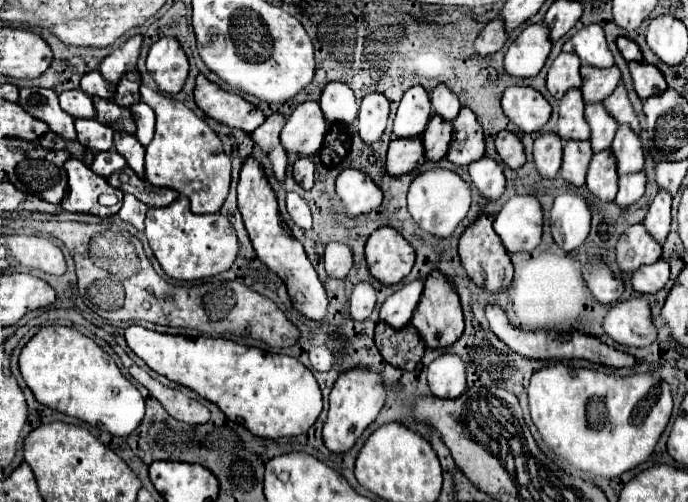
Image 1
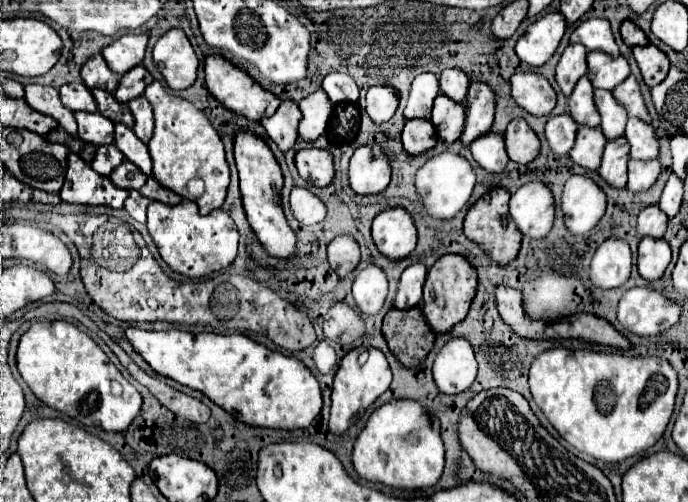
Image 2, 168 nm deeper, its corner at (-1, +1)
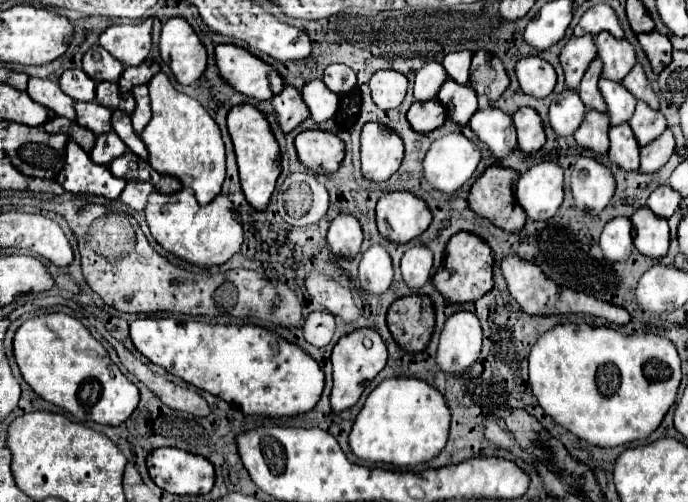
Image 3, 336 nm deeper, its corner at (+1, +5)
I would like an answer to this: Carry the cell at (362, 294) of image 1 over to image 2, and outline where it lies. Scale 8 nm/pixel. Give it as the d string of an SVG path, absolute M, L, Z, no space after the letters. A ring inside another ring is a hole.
M368 264L354 280L352 286L352 294L356 300L356 306L364 312L364 314L376 314L388 294L388 280L386 274L380 266L376 264Z

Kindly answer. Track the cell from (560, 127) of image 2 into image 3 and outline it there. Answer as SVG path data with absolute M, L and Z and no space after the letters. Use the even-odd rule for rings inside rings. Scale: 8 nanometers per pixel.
M564 90L558 94L548 110L550 126L558 136L572 136L578 130L584 114L586 106L582 106L582 100L574 90Z

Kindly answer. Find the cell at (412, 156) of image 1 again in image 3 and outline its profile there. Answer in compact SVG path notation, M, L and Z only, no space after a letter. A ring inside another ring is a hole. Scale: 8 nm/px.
M438 100L430 102L414 102L408 110L408 122L414 132L428 134L436 128L440 128L446 120L446 110L442 110L442 104Z

